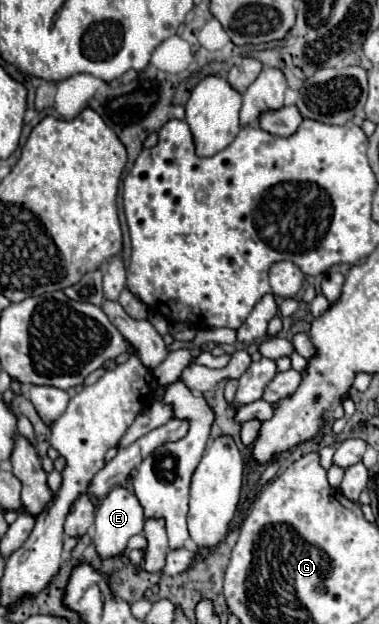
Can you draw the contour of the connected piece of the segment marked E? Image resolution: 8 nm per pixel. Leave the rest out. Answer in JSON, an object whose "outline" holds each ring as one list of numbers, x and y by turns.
{"outline":[[113,488,97,508,93,544,99,558,111,558,125,550,131,536,141,534,145,526,143,506,137,496,125,488]]}

